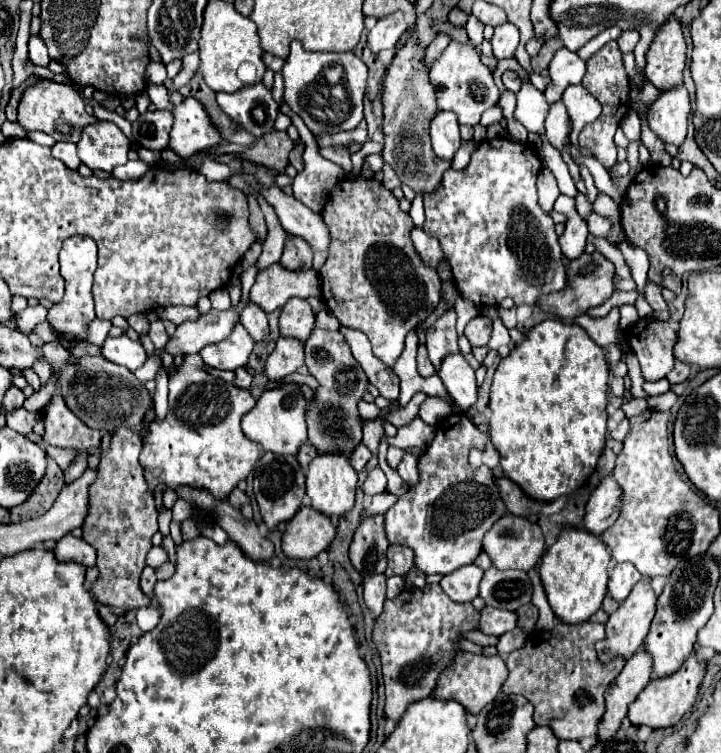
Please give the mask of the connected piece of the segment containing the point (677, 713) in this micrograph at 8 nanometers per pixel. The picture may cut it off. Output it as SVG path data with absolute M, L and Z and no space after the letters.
M695 652L687 658L687 664L675 676L667 676L667 680L651 680L649 686L641 690L637 700L629 706L627 718L635 726L649 726L649 728L667 728L675 726L685 712L691 710L697 698L697 690L701 686L701 680L705 676L705 664L701 664L695 656Z

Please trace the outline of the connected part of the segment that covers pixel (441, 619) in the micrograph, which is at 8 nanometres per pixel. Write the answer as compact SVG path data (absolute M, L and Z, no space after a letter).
M431 584L425 588L403 590L395 600L385 600L385 608L373 626L373 644L379 650L385 684L385 716L397 722L411 702L427 698L439 672L459 652L457 642L461 632L477 630L479 612L471 602L457 604L439 588Z

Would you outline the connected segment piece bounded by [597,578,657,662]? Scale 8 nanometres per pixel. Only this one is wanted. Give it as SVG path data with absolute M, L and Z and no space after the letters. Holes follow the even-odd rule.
M643 578L643 580L639 580L639 582L633 586L631 594L629 594L629 596L619 604L619 608L609 616L609 620L607 620L607 624L605 624L605 630L607 630L605 638L603 638L601 642L597 642L597 654L599 654L599 660L601 660L601 662L609 662L609 656L611 656L611 658L629 660L629 658L643 646L643 640L645 640L647 632L649 632L649 624L651 624L651 620L653 620L653 616L655 616L655 600L657 600L657 596L655 596L655 592L653 592L649 580ZM603 648L609 648L611 652L605 654L605 652L601 652Z

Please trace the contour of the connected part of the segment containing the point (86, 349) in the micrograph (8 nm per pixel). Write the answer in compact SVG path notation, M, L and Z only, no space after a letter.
M81 340L75 348L71 348L71 352L73 352L75 356L85 356L85 354L101 354L101 348L99 348L99 346L95 346L95 344L89 344L89 342L85 342L85 340Z

